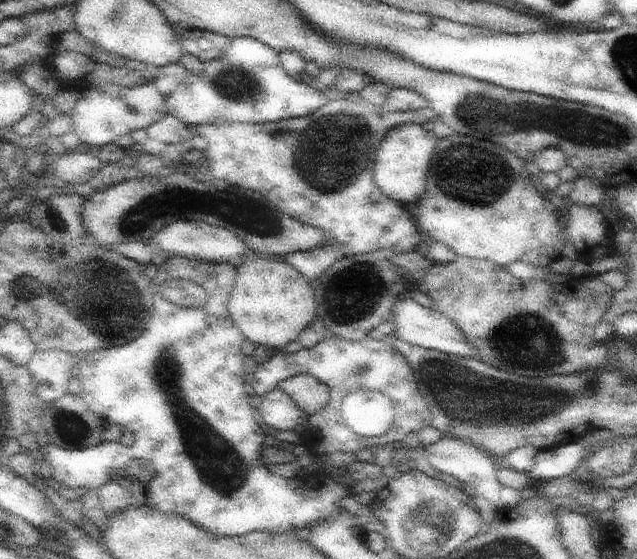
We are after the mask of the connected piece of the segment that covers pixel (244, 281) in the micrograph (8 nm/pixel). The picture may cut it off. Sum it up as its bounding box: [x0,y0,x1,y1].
[228,259,318,350]

